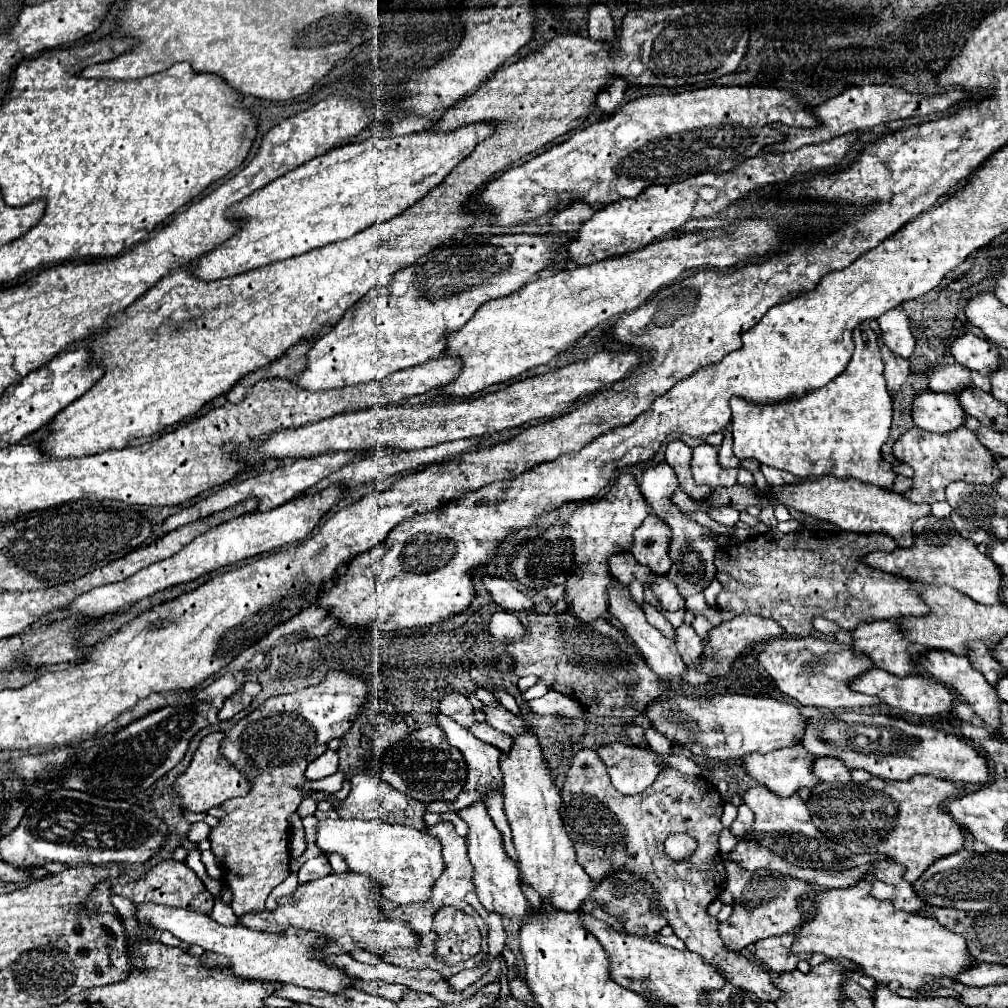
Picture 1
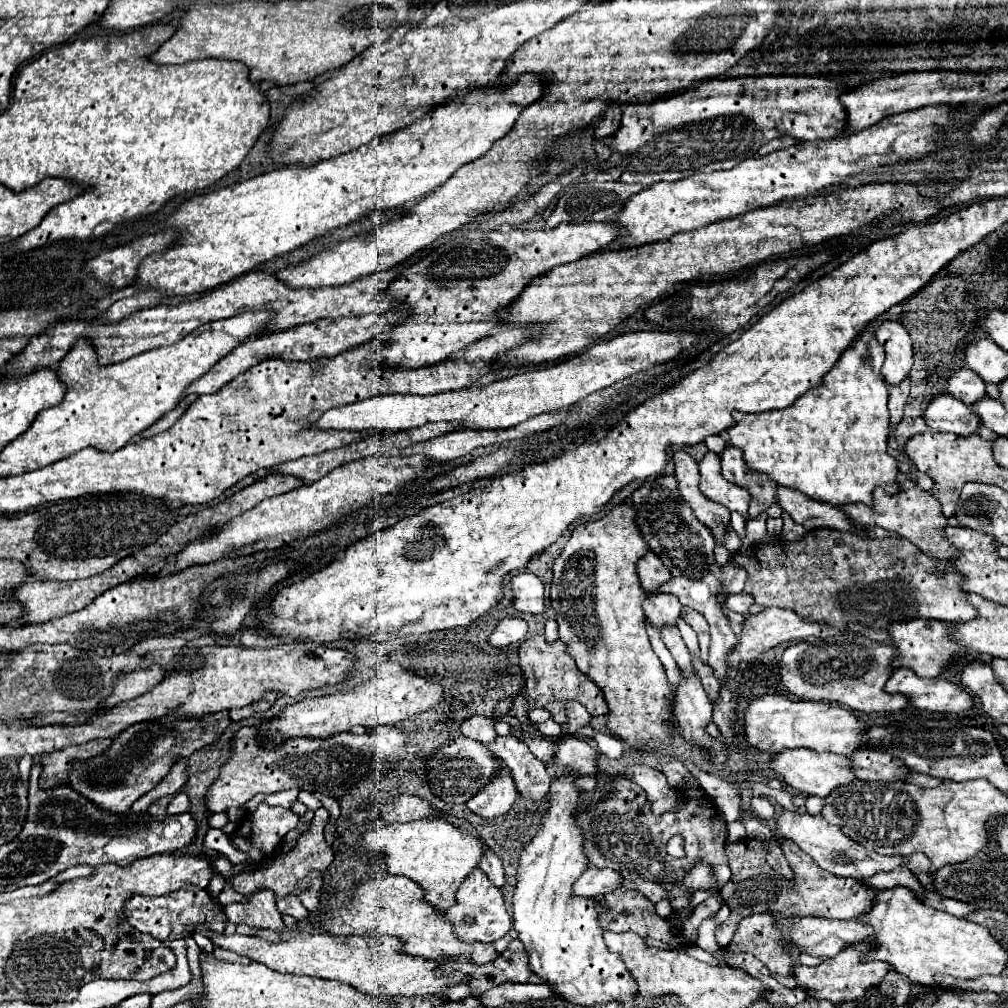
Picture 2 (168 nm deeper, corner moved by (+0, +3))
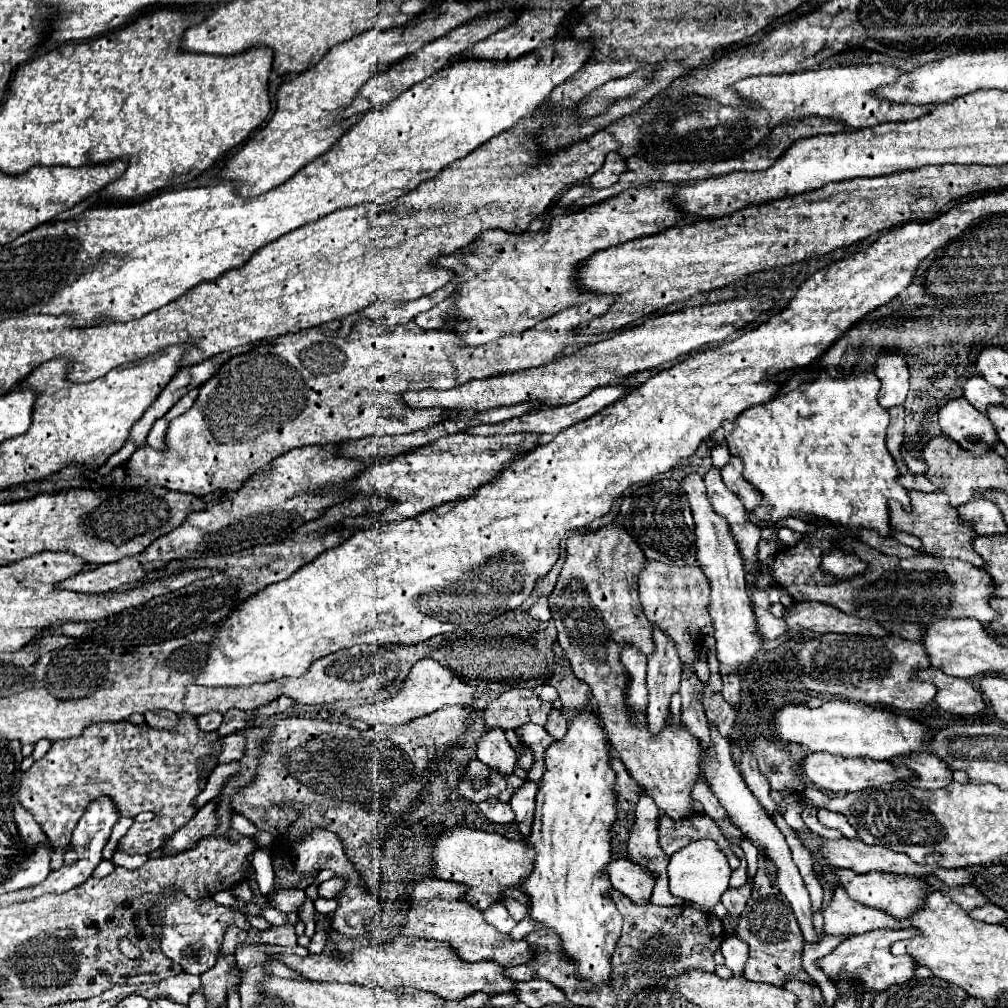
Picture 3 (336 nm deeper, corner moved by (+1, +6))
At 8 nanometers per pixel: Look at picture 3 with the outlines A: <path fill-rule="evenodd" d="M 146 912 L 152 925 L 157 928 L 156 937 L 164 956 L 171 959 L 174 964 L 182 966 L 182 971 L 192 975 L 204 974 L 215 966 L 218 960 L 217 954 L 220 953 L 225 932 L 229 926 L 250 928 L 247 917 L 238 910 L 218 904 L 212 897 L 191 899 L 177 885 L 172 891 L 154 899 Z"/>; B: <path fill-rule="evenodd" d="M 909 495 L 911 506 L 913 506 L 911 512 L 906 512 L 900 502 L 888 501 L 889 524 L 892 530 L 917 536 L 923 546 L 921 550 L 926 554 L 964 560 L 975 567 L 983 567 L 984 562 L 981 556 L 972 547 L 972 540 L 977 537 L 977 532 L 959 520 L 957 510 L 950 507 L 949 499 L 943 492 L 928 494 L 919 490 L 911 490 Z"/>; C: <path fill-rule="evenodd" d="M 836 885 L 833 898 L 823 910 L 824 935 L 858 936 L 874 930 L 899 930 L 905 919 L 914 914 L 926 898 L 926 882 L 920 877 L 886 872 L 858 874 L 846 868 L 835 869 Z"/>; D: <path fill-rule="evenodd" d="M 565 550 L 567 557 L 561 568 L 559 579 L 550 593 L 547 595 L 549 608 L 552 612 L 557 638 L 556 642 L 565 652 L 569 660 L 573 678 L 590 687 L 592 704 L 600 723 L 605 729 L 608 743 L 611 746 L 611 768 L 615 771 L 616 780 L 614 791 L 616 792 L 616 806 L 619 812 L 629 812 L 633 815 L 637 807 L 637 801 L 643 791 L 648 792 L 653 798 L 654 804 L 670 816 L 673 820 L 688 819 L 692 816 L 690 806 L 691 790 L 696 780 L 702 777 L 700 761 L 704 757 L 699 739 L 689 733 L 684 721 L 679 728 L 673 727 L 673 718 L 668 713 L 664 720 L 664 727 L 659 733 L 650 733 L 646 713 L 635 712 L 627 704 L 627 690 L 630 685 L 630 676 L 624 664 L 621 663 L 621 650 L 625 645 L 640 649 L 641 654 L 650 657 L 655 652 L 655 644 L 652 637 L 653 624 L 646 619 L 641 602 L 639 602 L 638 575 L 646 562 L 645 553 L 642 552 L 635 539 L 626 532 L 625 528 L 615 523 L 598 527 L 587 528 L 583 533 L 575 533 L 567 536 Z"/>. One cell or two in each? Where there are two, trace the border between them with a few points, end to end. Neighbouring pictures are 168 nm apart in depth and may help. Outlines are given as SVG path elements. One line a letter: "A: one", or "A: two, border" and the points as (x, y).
A: one
B: one
C: two, border (836, 885), (841, 887), (852, 899), (885, 911), (902, 922)
D: two, border (612, 756), (620, 760), (628, 773), (644, 790)

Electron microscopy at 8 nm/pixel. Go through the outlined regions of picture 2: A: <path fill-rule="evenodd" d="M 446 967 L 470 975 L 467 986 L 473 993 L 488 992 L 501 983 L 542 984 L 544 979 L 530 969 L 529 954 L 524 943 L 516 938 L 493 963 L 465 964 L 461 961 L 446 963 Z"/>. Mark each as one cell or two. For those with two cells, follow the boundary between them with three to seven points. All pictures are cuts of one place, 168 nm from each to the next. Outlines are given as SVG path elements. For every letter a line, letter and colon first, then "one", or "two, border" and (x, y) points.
A: one

